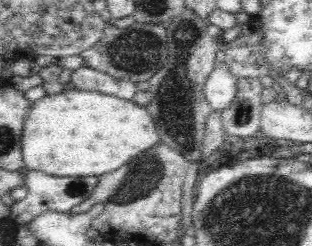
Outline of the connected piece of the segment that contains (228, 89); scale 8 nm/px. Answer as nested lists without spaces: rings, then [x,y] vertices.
[[[216,57],[213,70],[204,81],[204,98],[212,112],[222,111],[232,103],[236,93],[236,77],[232,76],[224,64],[223,57]]]

